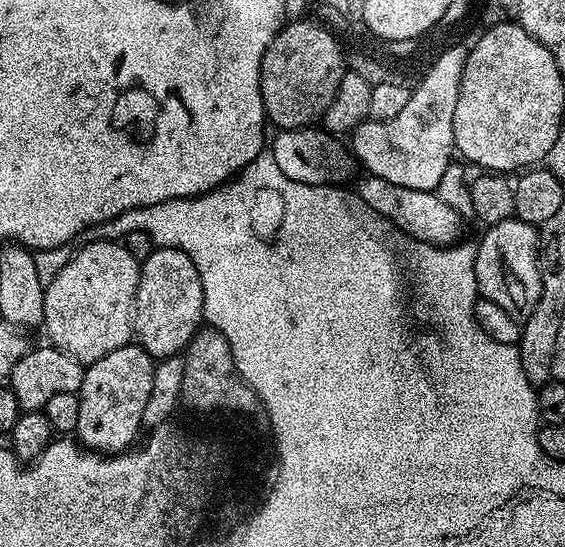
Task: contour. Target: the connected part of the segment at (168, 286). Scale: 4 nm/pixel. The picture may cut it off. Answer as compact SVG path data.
M162 246L141 261L134 311L135 341L154 360L180 354L204 322L204 293L198 268L186 252Z

